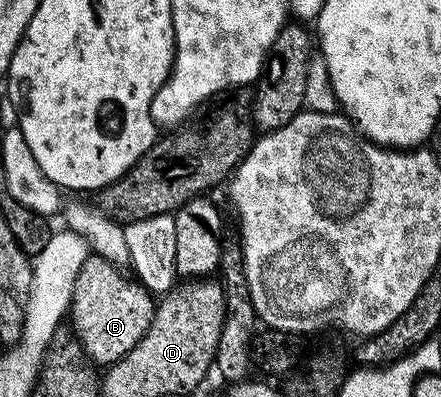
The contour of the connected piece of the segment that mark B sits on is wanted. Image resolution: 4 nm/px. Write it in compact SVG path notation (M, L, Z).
M91 254L80 266L80 274L76 274L68 324L88 358L98 366L111 366L124 358L144 338L152 322L155 297L137 279L122 272L119 265Z

